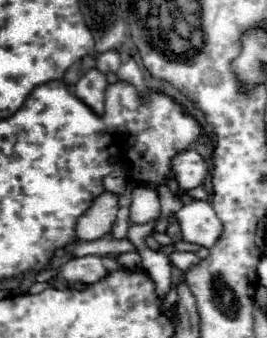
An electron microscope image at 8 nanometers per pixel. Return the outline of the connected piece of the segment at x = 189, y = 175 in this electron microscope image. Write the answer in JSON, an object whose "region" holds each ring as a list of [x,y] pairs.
{"region":[[[188,149],[174,157],[174,173],[176,173],[176,181],[180,189],[190,191],[200,187],[206,181],[208,163],[198,151]]]}

